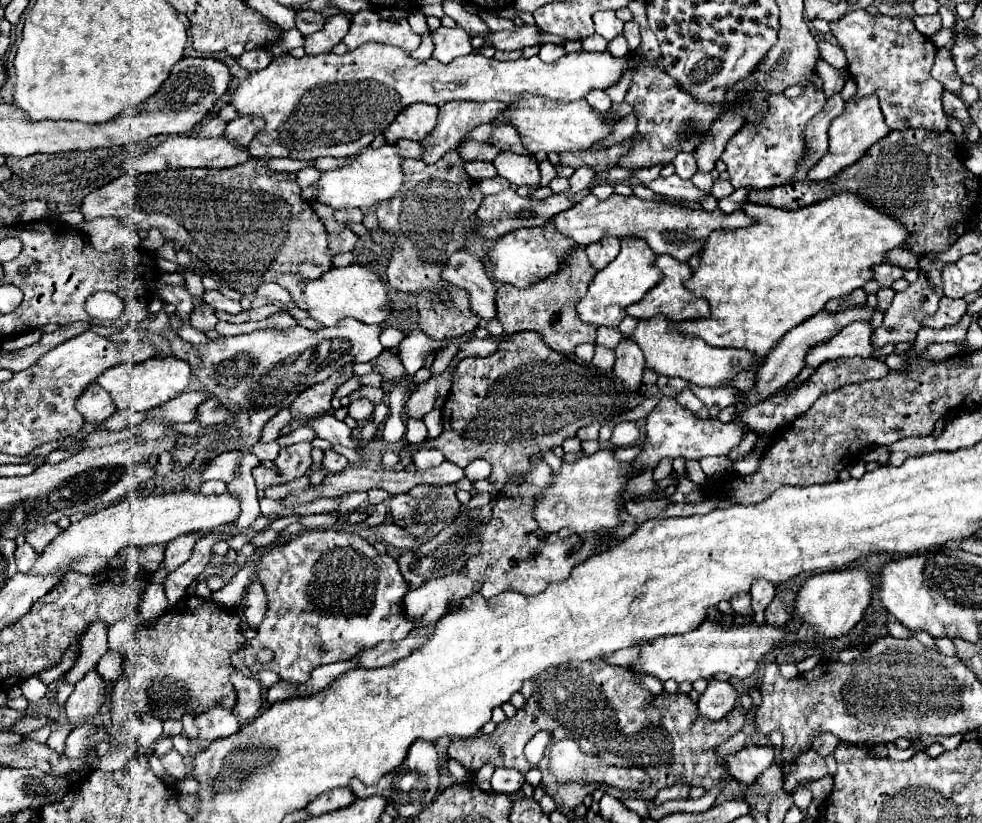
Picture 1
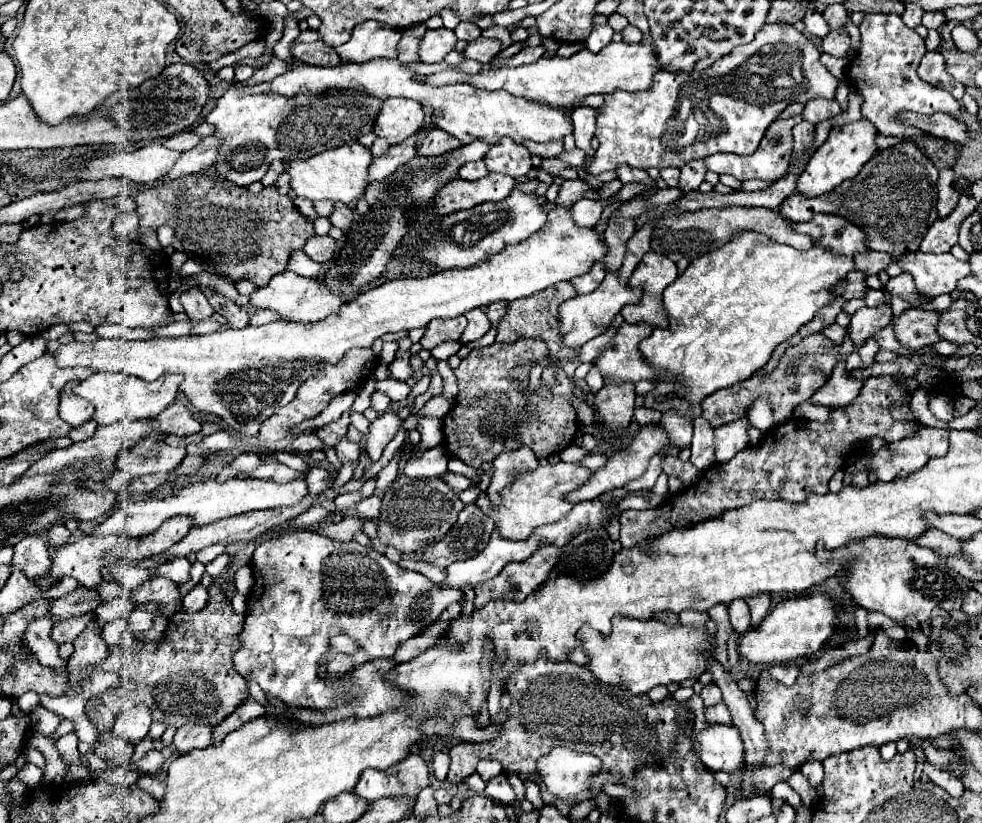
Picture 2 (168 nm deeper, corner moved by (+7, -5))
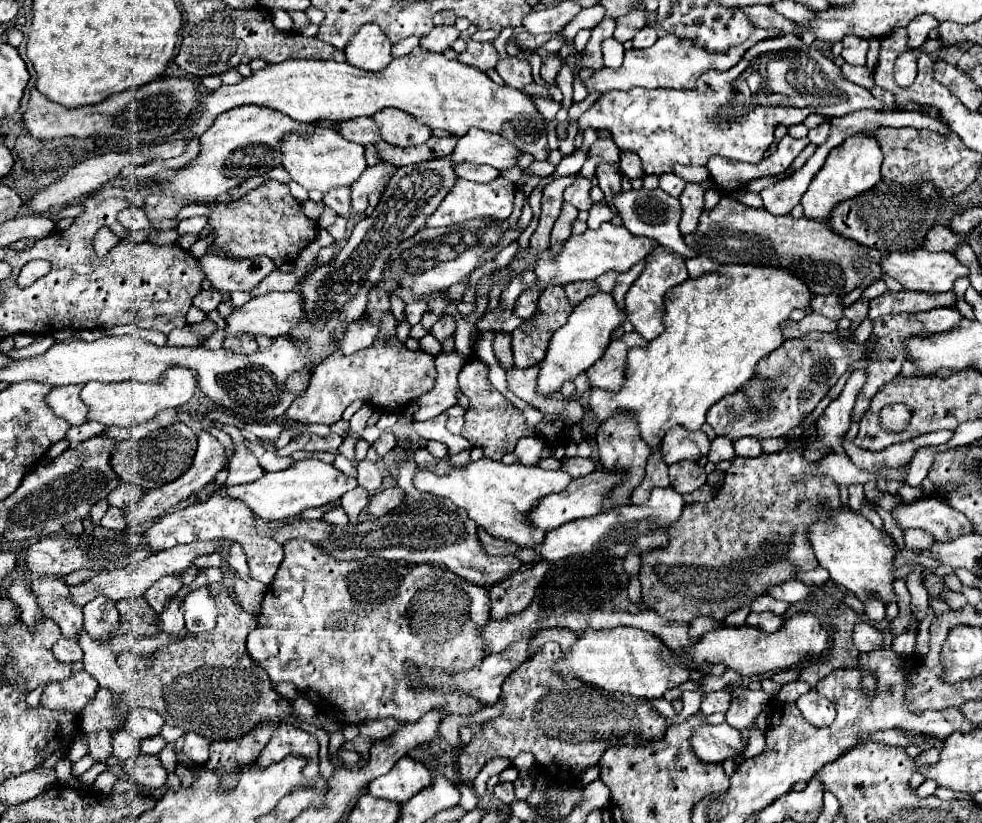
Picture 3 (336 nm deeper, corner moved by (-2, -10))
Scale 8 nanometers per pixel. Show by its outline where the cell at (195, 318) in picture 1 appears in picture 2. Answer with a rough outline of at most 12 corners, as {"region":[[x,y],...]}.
{"region":[[201,288],[181,294],[181,306],[191,320],[213,314]]}

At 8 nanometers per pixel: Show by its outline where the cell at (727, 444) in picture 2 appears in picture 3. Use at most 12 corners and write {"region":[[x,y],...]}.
{"region":[[726,437],[710,445],[708,461],[732,461],[734,445]]}

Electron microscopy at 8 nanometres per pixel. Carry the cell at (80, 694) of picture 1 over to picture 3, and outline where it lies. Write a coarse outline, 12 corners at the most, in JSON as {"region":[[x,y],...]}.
{"region":[[94,597],[84,609],[84,629],[92,639],[116,631],[112,599]]}

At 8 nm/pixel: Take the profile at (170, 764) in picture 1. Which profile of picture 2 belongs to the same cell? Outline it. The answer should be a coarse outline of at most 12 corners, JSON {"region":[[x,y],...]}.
{"region":[[151,750],[135,768],[143,774],[157,774],[163,766],[163,754]]}

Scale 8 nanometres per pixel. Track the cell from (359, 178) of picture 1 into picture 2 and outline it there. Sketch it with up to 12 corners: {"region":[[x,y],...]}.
{"region":[[357,140],[285,160],[297,196],[359,200],[371,150]]}

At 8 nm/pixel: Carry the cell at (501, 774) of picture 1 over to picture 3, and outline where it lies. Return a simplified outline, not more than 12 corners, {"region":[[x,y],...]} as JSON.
{"region":[[498,783],[496,795],[504,805],[516,799],[514,783]]}

